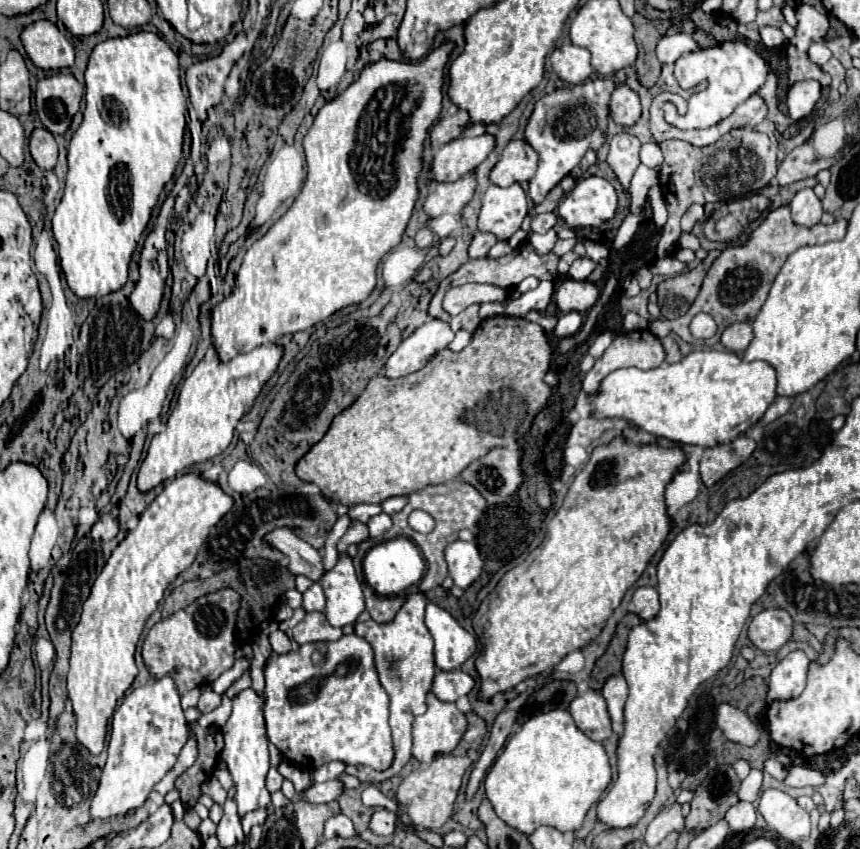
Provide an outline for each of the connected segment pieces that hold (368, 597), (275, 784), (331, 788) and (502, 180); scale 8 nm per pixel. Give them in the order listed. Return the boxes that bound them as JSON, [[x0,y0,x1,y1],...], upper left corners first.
[[362,588,400,622],[266,766,284,792],[302,780,342,804],[490,140,538,186]]

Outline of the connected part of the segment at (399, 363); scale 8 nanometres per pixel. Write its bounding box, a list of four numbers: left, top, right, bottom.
[384,320,454,378]

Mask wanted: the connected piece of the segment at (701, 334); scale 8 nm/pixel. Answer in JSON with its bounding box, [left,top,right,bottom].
[690,314,716,338]

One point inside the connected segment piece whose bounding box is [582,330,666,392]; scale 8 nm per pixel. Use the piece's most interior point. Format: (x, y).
(642, 349)

